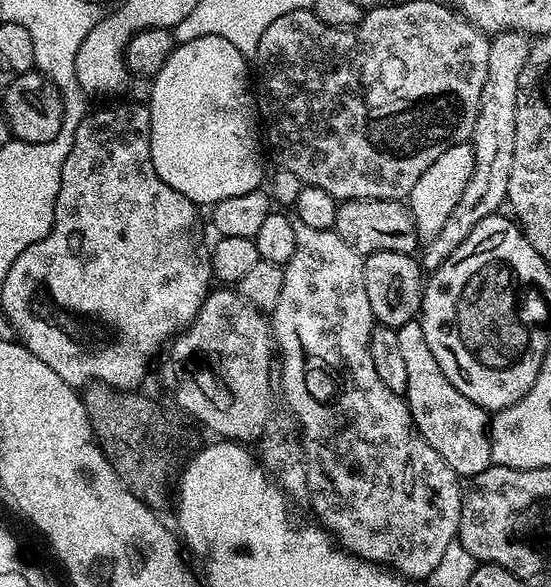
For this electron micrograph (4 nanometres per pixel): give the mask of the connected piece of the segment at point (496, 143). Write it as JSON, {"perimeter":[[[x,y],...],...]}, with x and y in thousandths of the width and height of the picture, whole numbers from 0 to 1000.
{"perimeter":[[[936,53],[897,58],[889,72],[887,121],[880,121],[880,148],[873,148],[873,175],[851,235],[862,279],[858,298],[851,298],[851,312],[844,312],[844,325],[837,325],[837,339],[829,339],[829,353],[822,353],[815,373],[808,373],[800,394],[766,419],[764,450],[775,462],[800,455],[800,448],[851,404],[851,394],[858,394],[873,373],[900,368],[920,341],[924,291],[931,291],[931,249],[938,239],[938,148],[966,72],[958,58]]]}

